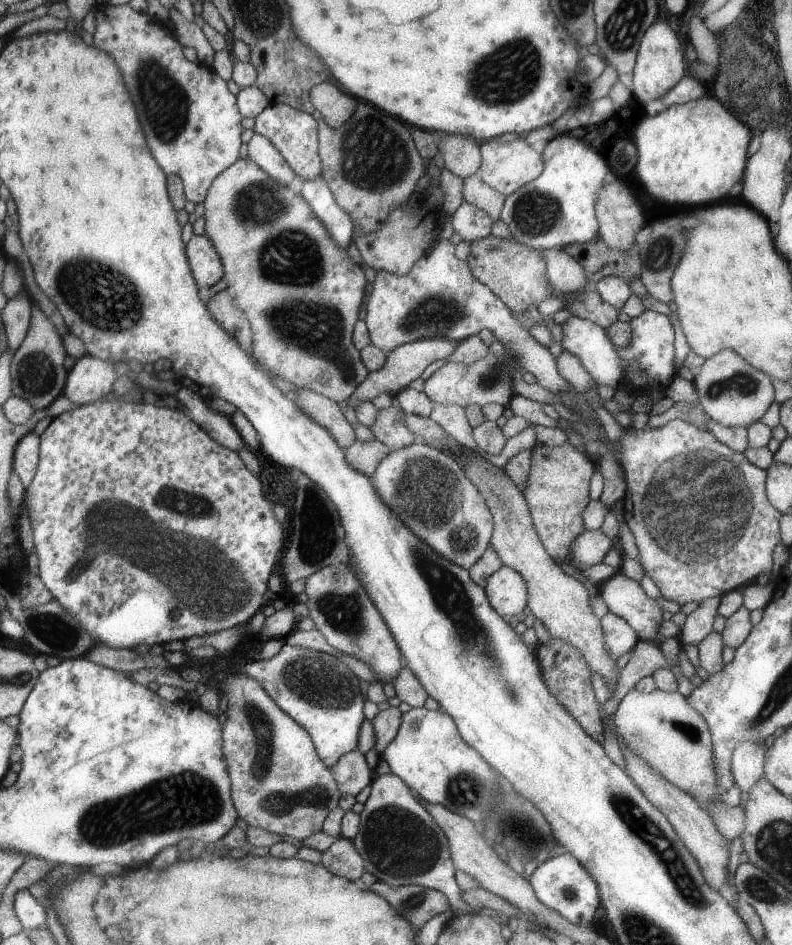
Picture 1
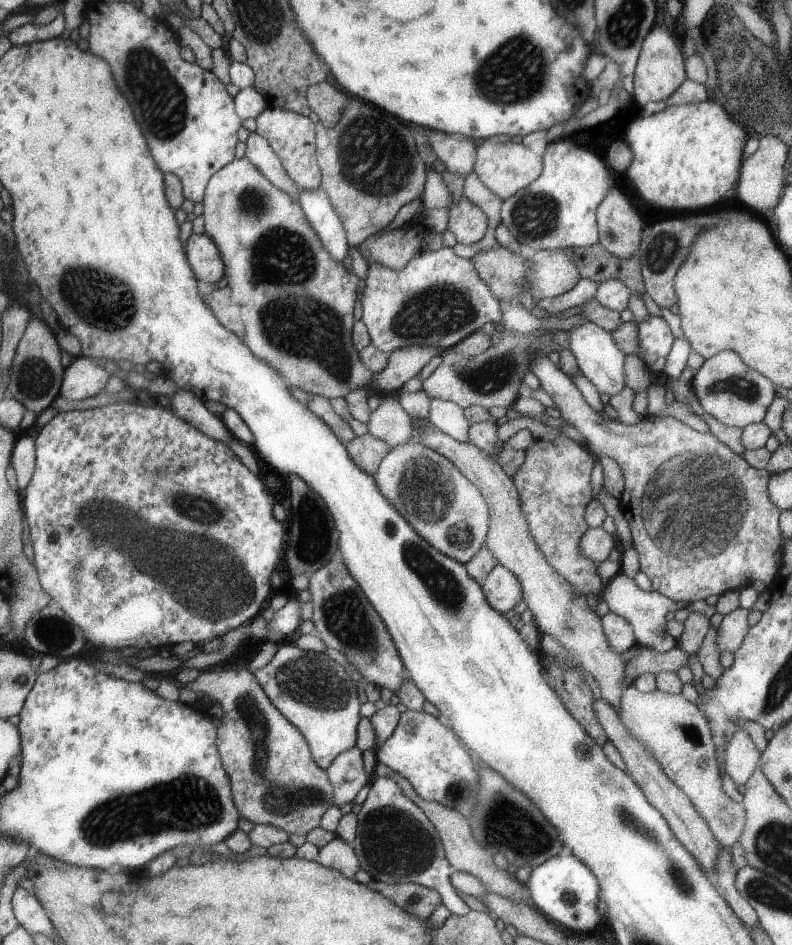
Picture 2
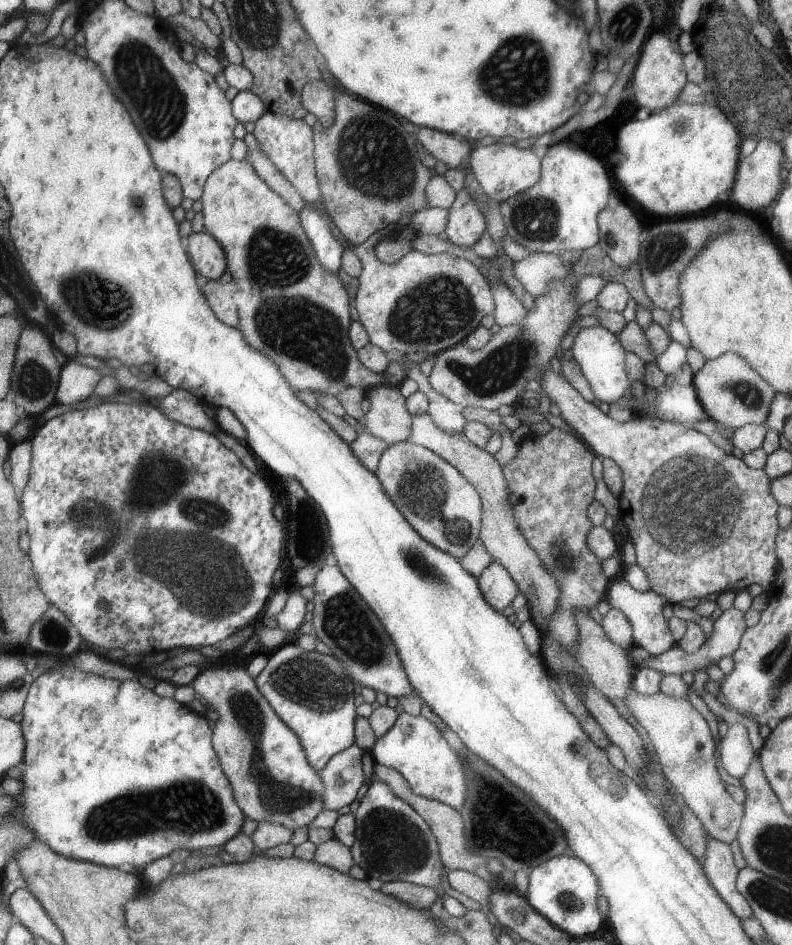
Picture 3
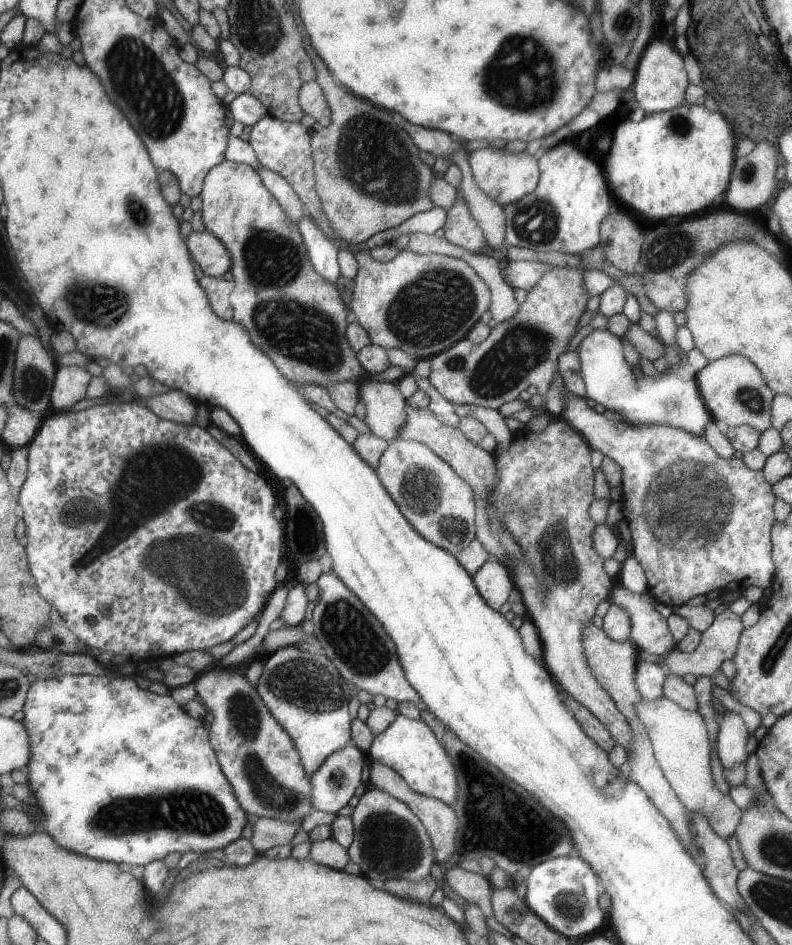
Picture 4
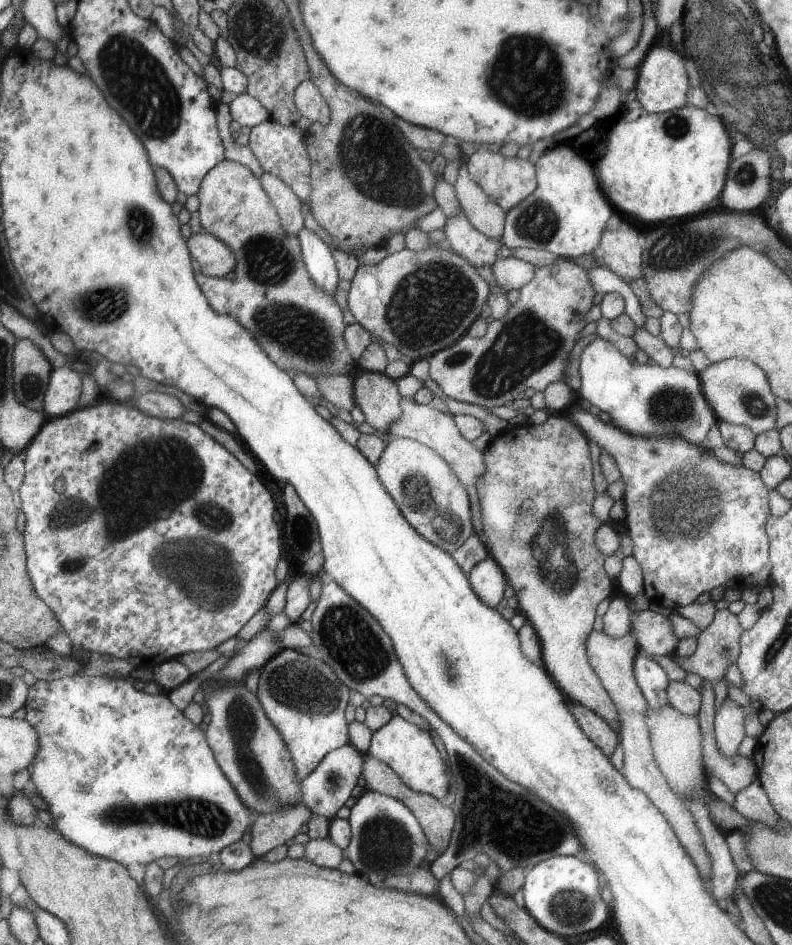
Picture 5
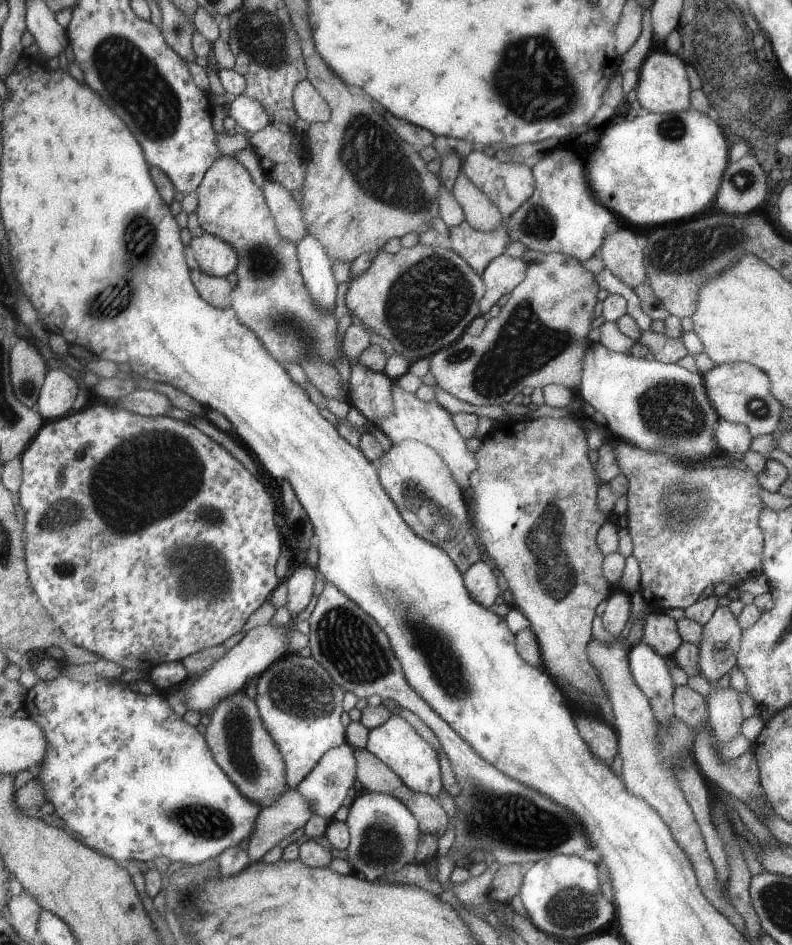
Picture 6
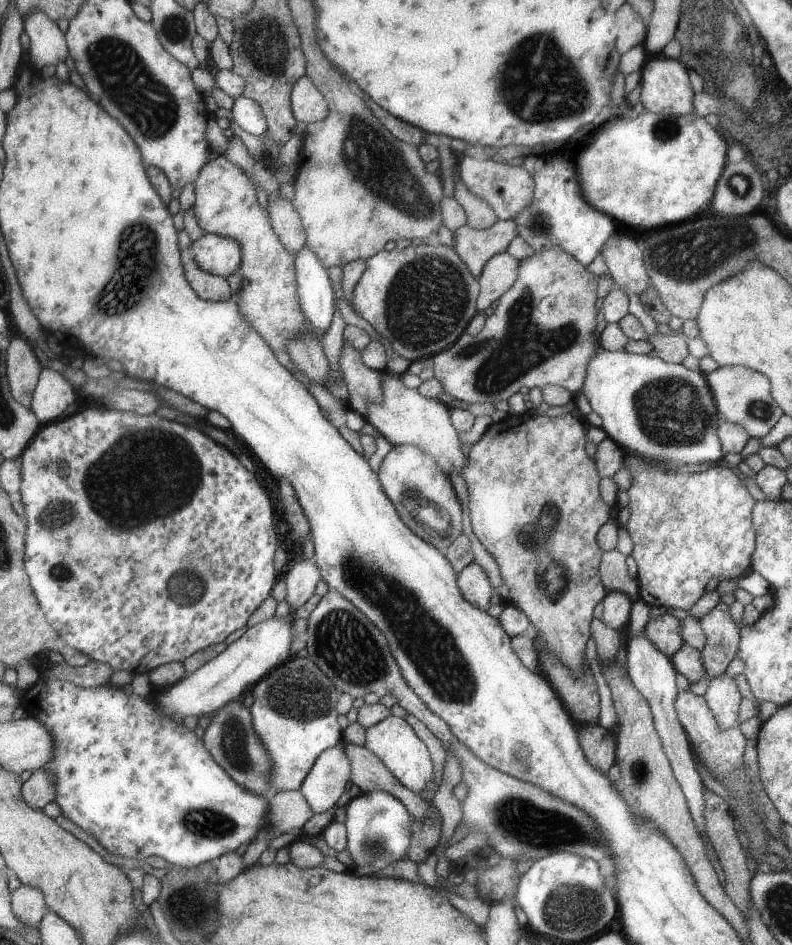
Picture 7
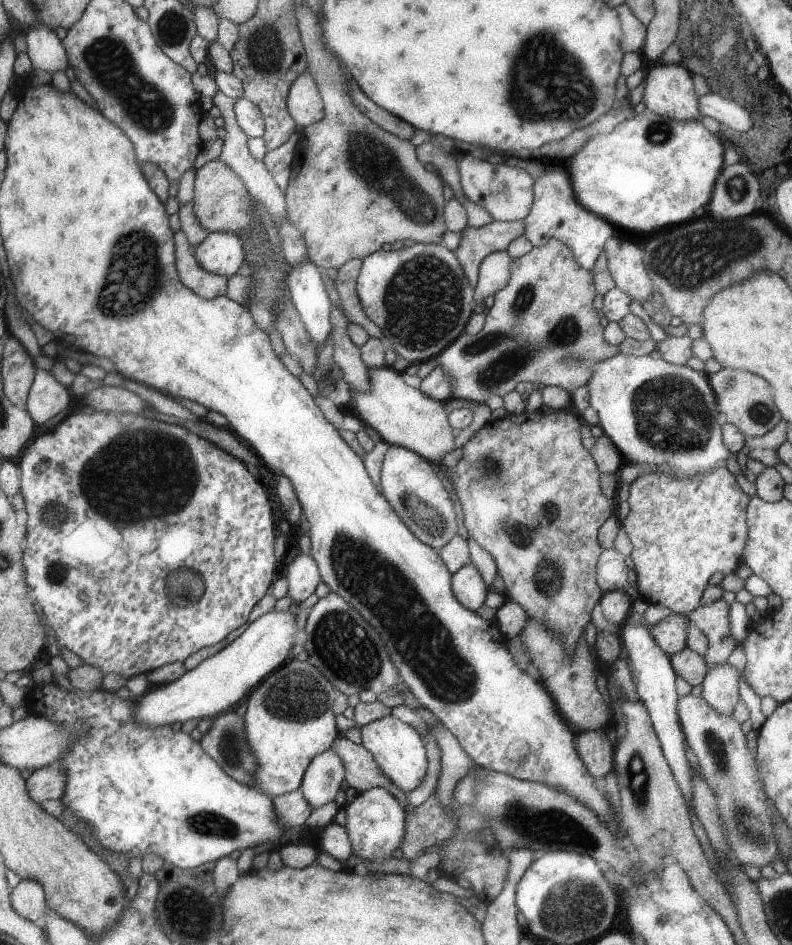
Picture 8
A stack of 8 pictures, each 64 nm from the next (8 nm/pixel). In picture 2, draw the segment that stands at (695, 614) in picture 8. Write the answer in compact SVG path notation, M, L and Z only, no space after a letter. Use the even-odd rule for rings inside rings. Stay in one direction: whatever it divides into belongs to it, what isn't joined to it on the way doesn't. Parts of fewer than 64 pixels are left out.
M735 606L734 610L723 616L721 626L717 629L720 652L730 651L734 653L742 644L751 627L748 623L748 614L750 614L748 609ZM637 645L638 654L626 663L626 686L632 685L640 676L646 673L657 675L661 672L677 672L684 665L688 665L689 654L679 646L665 653L657 653L650 647Z

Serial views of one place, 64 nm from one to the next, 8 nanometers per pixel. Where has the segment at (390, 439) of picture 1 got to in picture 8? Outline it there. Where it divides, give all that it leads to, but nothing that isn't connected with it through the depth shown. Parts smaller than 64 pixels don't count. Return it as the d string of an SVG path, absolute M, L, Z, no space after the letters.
M333 307L330 318L334 333L334 360L343 370L343 379L352 389L367 393L371 390L370 369L361 357L361 350L347 333L347 318L341 310Z

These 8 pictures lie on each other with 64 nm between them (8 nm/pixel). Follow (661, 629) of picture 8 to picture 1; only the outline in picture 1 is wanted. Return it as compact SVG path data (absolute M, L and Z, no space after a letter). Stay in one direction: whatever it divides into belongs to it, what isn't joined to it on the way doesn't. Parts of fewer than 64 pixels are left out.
M616 572L616 574L602 582L602 584L599 585L599 593L607 604L610 613L624 617L624 620L627 620L628 624L638 633L640 639L645 641L654 641L659 648L662 649L664 656L670 662L670 669L676 678L676 691L682 694L682 696L690 696L695 686L688 677L682 674L682 670L680 669L679 654L683 648L682 642L679 642L675 637L665 639L659 638L659 628L662 626L662 622L664 622L662 619L662 613L664 610L678 613L681 606L677 602L669 601L668 599L650 598L646 592L644 592L644 589L639 582L628 578L621 572Z

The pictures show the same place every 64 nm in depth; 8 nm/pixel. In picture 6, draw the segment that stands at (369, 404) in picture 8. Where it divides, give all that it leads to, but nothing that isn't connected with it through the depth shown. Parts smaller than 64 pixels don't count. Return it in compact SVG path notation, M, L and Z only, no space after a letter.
M393 384L393 405L394 410L388 416L381 417L376 423L378 428L390 438L392 443L399 443L403 440L415 440L430 448L435 449L443 461L451 469L452 476L460 483L462 488L469 491L473 496L471 488L471 474L479 467L478 458L475 452L468 450L466 439L462 433L455 427L454 416L450 414L438 402L430 403L420 400L414 393L407 393Z

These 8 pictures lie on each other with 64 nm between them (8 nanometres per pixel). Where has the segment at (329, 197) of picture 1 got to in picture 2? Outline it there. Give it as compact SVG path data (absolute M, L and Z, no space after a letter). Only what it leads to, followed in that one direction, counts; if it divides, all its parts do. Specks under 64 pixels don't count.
M321 184L312 190L300 190L298 201L303 205L308 222L331 257L338 262L344 260L350 247L347 232Z

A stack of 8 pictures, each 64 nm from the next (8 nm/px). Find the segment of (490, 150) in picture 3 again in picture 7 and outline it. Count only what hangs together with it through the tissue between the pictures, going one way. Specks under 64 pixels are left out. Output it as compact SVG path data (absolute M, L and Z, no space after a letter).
M465 156L458 167L459 178L476 195L490 204L500 221L513 220L523 208L530 206L534 198L535 177L531 176L523 166L512 166L498 163L492 159L478 160Z

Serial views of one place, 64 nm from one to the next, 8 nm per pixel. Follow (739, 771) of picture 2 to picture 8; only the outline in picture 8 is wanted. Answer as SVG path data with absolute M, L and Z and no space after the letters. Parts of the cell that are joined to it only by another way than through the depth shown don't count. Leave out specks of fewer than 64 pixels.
M727 662L709 668L701 682L701 697L719 713L726 717L733 716L734 706L741 699L739 695L741 676L742 674Z

